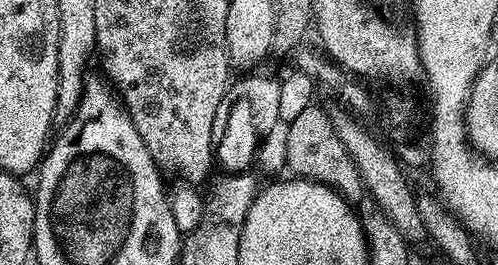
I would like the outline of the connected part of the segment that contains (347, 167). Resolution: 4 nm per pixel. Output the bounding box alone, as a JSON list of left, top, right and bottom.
[286,103,364,203]

